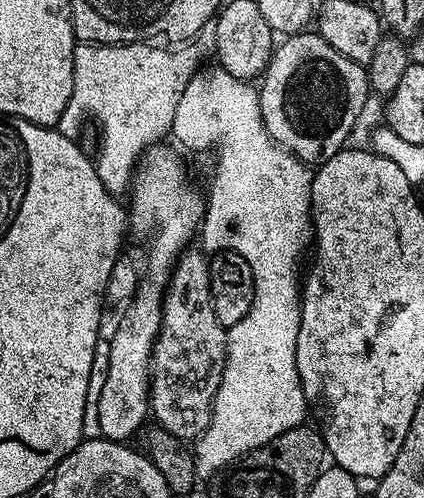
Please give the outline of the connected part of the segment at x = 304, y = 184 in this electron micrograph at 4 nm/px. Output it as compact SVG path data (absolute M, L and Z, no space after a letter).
M219 64L210 65L197 69L190 83L186 83L186 91L182 91L182 99L178 99L178 111L174 111L170 133L188 149L213 149L216 152L216 174L206 192L204 219L198 233L201 238L204 236L205 250L237 253L250 263L250 271L254 275L254 303L250 303L250 311L246 311L244 318L226 329L228 350L222 379L212 404L210 427L206 427L194 445L196 476L200 479L210 479L219 469L225 469L258 447L270 443L270 439L290 431L305 420L304 412L310 409L304 399L296 366L302 288L302 273L296 268L300 265L300 256L309 252L314 237L314 173L305 162L299 161L293 153L269 137L262 119L257 86L230 75L230 71L221 69Z

